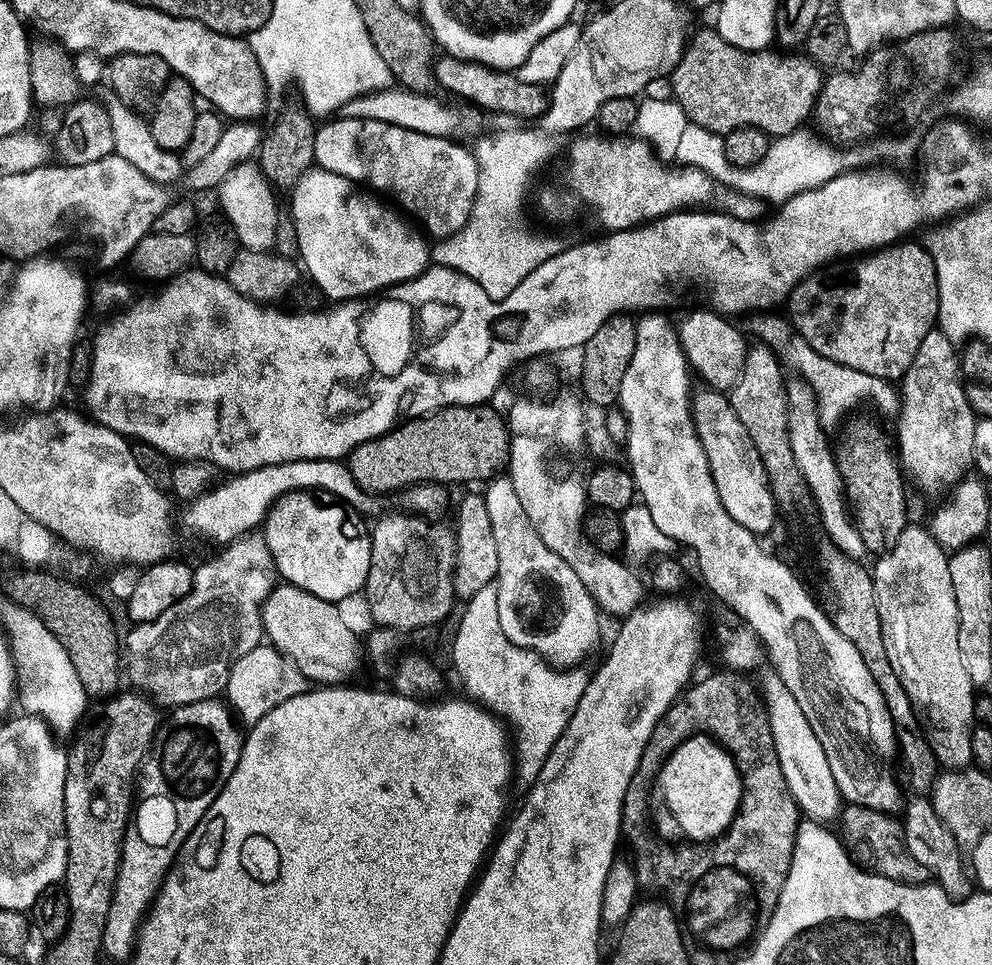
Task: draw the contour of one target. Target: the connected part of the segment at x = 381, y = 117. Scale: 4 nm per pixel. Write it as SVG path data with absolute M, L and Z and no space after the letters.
M396 86L391 90L378 91L375 94L356 97L348 101L338 112L343 119L390 122L391 124L397 124L403 128L409 128L415 132L430 134L431 136L446 136L449 138L472 136L471 138L476 138L481 135L481 113L475 107L460 106L464 108L455 108L452 104L443 104L440 100L431 100L432 98L431 95L423 92L409 92Z

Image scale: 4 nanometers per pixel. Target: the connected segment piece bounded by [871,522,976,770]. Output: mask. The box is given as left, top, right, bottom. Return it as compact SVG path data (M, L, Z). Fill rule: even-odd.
M912 522L902 530L902 538L894 542L894 550L875 561L871 574L886 658L890 658L898 682L902 682L926 725L924 737L937 761L945 769L959 770L973 763L971 734L976 696L958 651L958 602L954 602L948 557L927 527L919 528Z

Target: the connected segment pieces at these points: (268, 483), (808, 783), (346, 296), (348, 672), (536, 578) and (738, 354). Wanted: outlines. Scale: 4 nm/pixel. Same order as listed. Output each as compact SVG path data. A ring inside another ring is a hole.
M299 460L241 472L208 488L184 508L184 524L196 536L227 546L263 525L272 503L288 492L329 492L349 509L368 514L373 497L361 490L344 460Z
M768 670L768 673L758 680L758 688L768 710L770 733L774 734L774 750L778 754L778 766L782 766L782 778L786 778L786 786L795 798L796 805L807 819L821 822L835 821L842 812L838 782L834 782L830 762L826 759L826 750L822 750L822 742L818 742L810 722L806 722L802 706L798 706L794 694L790 694L790 690L774 670Z
M313 166L292 185L290 195L292 195L290 219L298 230L299 263L307 275L308 272L312 275L309 276L311 283L317 284L329 301L358 300L383 293L396 284L405 284L406 281L413 280L429 267L430 244L427 244L429 241L419 231L416 233L399 211L391 212L383 199L369 194L352 181L325 168Z
M277 583L262 601L260 617L267 643L289 656L302 674L316 686L344 686L362 664L362 644L356 641L348 620L337 605L293 584Z
M501 474L487 481L482 495L490 510L490 526L494 529L494 538L498 545L498 576L494 583L498 590L498 620L502 622L502 634L514 642L514 646L522 646L526 650L536 652L557 668L575 668L596 648L600 640L600 619L594 598L582 586L578 574L554 554L542 538L538 538L538 530L530 522L526 510L522 510L522 502L514 490L511 479Z
M696 310L700 312L692 312L684 321L679 321L678 331L680 334L680 349L684 351L684 356L688 359L688 367L693 373L696 372L705 380L707 387L714 392L731 393L732 387L738 382L738 378L742 374L742 366L746 362L746 354L748 353L749 341L744 341L744 336L731 324L727 315L713 312L711 310Z

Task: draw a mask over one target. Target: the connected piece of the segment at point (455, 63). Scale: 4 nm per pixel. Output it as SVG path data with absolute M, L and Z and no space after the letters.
M441 55L435 61L436 83L442 89L461 96L461 101L488 112L501 112L504 116L513 116L520 122L536 122L548 109L550 92L545 85L530 85L520 81L515 74L508 70L487 68L485 64L476 64L473 60L459 60L456 56Z

